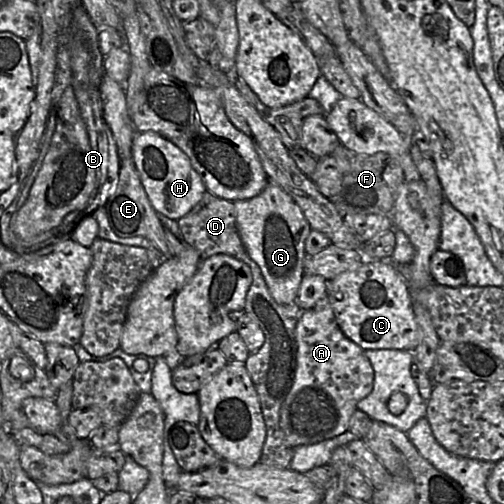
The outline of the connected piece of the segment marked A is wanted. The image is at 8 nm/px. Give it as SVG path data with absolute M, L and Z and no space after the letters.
M328 298L303 313L296 325L297 369L291 391L280 411L280 428L288 446L296 449L335 438L348 432L357 403L368 396L374 386L374 370L365 351L348 339L337 324Z

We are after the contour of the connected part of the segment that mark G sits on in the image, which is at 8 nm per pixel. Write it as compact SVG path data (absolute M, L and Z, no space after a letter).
M271 181L257 196L234 204L241 241L250 259L258 265L271 296L279 304L296 302L305 274L305 241L312 230L302 210L289 194Z

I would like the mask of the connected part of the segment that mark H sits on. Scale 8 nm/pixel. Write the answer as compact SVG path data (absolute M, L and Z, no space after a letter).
M155 132L135 133L132 156L141 184L152 207L167 218L178 220L188 213L207 191L202 177L192 167L188 156L173 142Z

